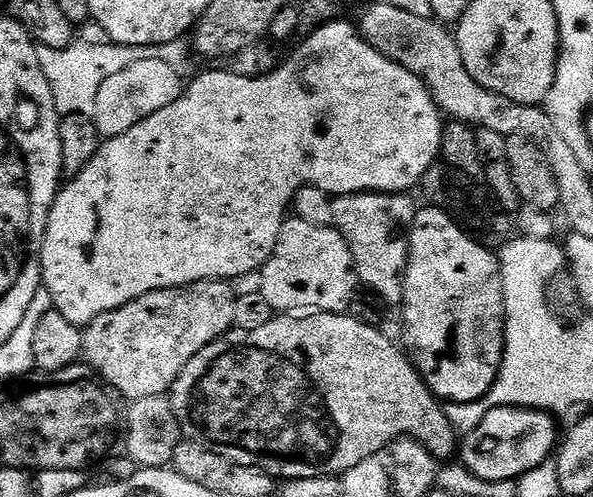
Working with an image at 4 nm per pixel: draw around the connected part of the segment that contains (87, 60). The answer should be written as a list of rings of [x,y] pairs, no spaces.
[[[73,41],[65,49],[37,46],[37,61],[41,61],[41,70],[49,81],[49,89],[53,93],[53,101],[60,116],[94,116],[97,89],[101,89],[101,85],[105,85],[105,81],[109,81],[109,77],[113,77],[113,73],[121,73],[121,69],[129,69],[129,65],[150,59],[153,55],[150,47],[123,47],[120,43],[110,41],[79,42]]]

